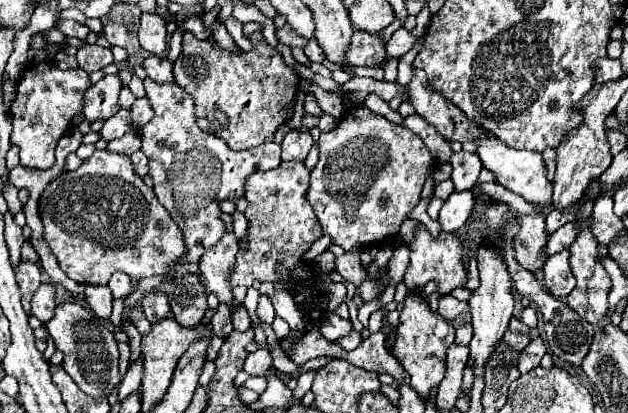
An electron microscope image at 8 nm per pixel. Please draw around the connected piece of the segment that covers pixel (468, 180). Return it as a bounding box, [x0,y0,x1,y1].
[450,153,482,191]

